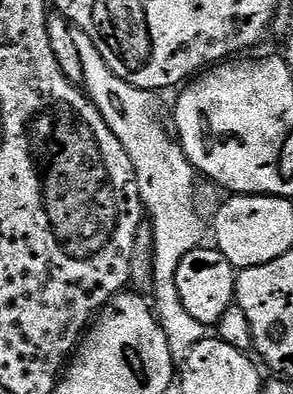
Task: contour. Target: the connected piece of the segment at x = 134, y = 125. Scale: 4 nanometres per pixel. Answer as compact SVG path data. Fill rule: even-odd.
M74 30L74 45L78 49L78 54L82 56L83 90L98 109L98 113L102 113L102 117L114 133L114 137L118 137L118 141L122 141L122 149L126 149L126 153L136 170L140 202L144 204L147 218L150 220L153 229L154 253L151 294L156 295L156 299L154 298L156 320L162 325L162 329L166 333L166 341L170 345L173 364L179 365L186 361L186 357L190 357L190 349L194 349L194 345L198 345L206 337L205 324L194 321L194 317L190 317L186 305L182 305L182 297L178 297L178 285L176 284L176 274L178 273L178 265L182 265L182 257L186 257L186 253L190 253L205 242L204 219L200 216L199 205L196 204L198 172L192 166L192 162L184 156L184 150L180 148L179 142L172 135L171 137L168 136L167 129L160 124L160 119L156 116L157 96L153 92L143 91L126 81L122 81L122 77L114 74L110 65L106 65L102 53L98 53L98 45L94 45L94 41L90 41L90 37L86 37L86 33Z

